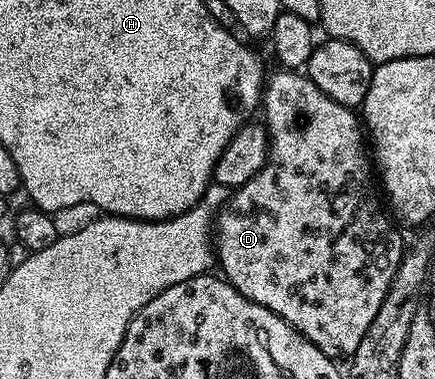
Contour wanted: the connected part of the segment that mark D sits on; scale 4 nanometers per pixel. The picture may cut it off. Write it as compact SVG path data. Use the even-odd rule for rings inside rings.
M277 70L273 75L271 72L267 76L262 96L262 122L268 133L268 159L262 165L262 169L254 173L250 181L246 181L246 185L231 192L228 202L217 215L214 224L214 255L218 260L218 267L220 263L221 269L224 270L221 271L223 278L227 279L228 284L234 289L238 289L242 297L270 309L270 313L285 319L295 331L302 332L315 347L322 349L322 353L333 357L351 357L358 349L358 344L362 342L362 337L366 337L370 321L378 317L378 309L390 289L390 281L396 276L400 258L406 250L406 243L400 240L399 233L392 228L393 220L378 194L378 187L374 182L374 163L370 158L370 147L366 142L366 131L362 126L361 116L353 108L332 100L308 78L307 74L299 70Z

